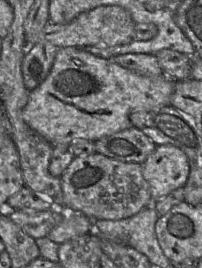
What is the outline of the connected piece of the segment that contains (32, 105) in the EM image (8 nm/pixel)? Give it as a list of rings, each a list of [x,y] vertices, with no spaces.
[[[61,47],[47,78],[30,91],[22,115],[25,123],[53,146],[76,141],[95,142],[132,127],[129,119],[132,112],[171,105],[176,81],[179,80],[165,74],[139,74],[82,47]]]

